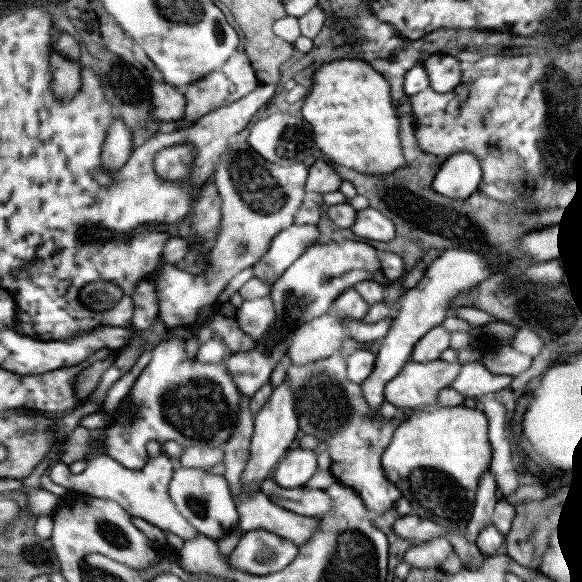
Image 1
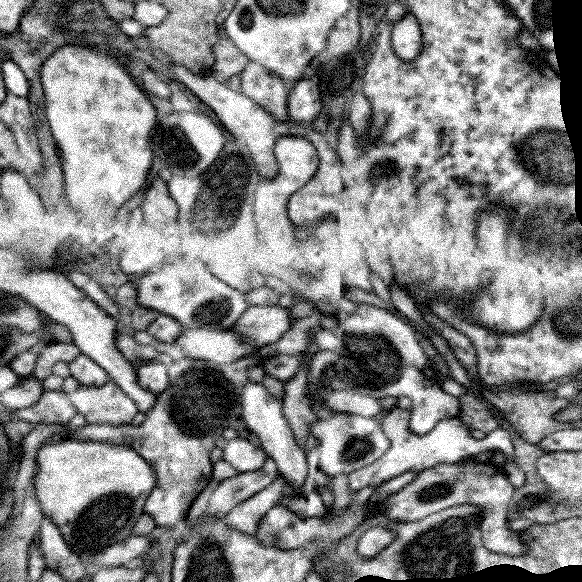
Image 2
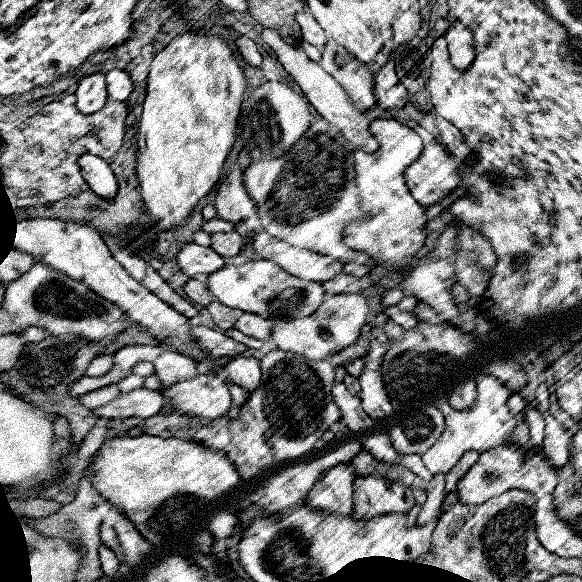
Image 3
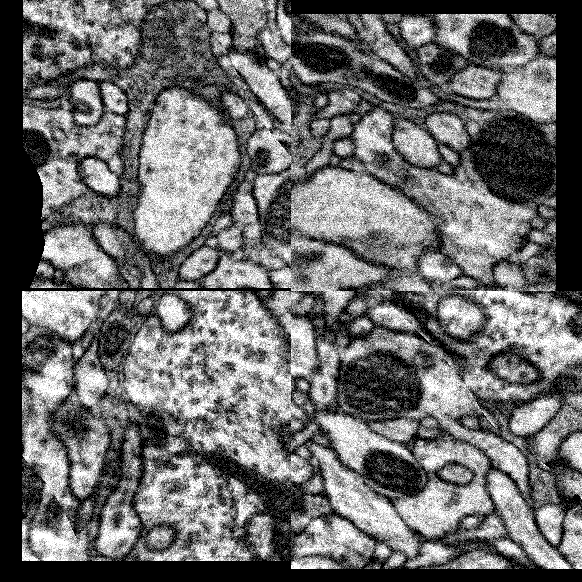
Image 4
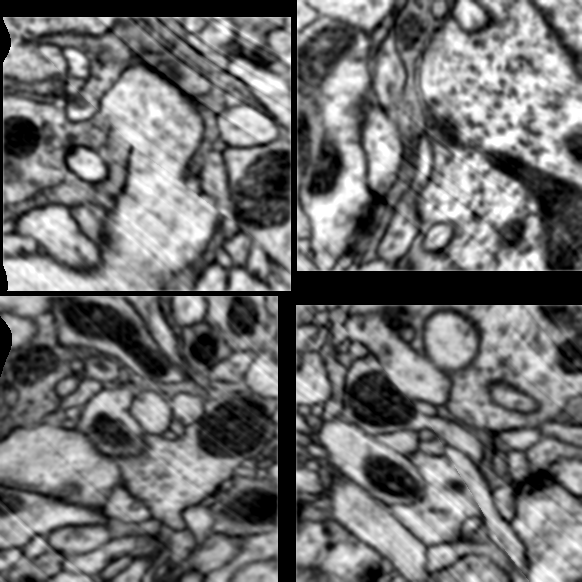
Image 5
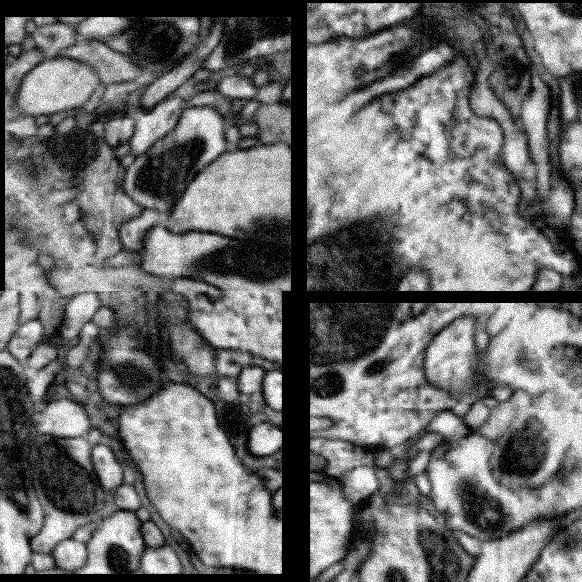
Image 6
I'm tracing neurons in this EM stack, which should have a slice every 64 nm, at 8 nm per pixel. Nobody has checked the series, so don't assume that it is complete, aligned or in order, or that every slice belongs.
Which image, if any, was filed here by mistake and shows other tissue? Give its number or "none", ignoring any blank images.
none

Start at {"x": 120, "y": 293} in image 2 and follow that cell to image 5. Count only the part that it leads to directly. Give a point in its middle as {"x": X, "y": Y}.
{"x": 188, "y": 305}

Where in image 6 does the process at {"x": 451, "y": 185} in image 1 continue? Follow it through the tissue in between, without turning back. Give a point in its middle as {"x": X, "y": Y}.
{"x": 265, "y": 439}

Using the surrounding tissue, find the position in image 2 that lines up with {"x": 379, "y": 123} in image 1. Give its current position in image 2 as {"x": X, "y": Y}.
{"x": 75, "y": 133}

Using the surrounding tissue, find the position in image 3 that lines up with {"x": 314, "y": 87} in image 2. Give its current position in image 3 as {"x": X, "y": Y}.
{"x": 389, "y": 72}

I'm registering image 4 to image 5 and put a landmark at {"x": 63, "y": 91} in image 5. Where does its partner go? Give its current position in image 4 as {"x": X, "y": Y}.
{"x": 63, "y": 95}

